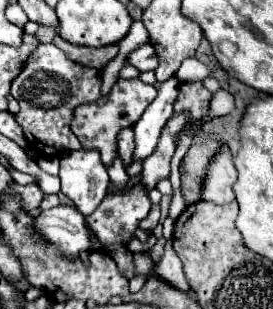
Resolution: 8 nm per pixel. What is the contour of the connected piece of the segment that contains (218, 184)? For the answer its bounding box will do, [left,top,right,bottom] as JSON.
[202,148,236,204]

